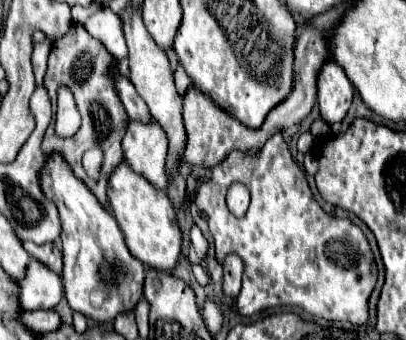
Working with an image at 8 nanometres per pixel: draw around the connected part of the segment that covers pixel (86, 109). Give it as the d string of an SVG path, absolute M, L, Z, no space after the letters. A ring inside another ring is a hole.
M75 22L69 32L61 38L57 38L53 42L53 48L49 52L49 66L47 66L47 74L43 80L43 86L47 88L49 96L57 96L57 86L65 84L71 88L71 92L75 94L79 112L83 116L83 124L77 130L77 134L73 134L71 138L57 138L53 132L53 124L49 124L49 128L45 130L43 142L41 146L55 146L57 154L61 154L65 158L65 162L71 166L73 174L85 182L85 186L97 196L97 200L109 210L109 200L107 200L107 180L111 176L111 172L115 170L117 164L123 162L123 150L121 150L121 138L125 134L125 128L129 124L129 116L125 114L125 108L117 96L115 90L115 80L111 78L109 68L113 70L113 66L117 66L117 58L93 36L87 34L87 30L83 28L83 24ZM91 146L101 146L101 150L105 152L105 162L103 162L103 170L101 170L101 178L99 180L91 180L81 164L81 156L85 150L89 150Z

